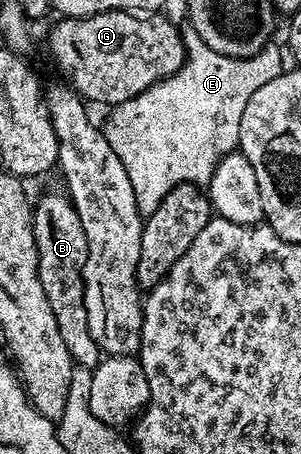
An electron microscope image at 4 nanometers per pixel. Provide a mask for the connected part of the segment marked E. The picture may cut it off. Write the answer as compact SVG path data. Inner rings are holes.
M192 26L183 32L185 41L185 65L178 72L152 84L143 94L131 98L122 104L114 104L108 109L109 117L103 123L103 131L111 150L119 154L119 162L123 162L123 170L127 170L127 178L131 178L131 186L135 190L135 202L139 206L142 217L148 217L163 202L163 198L173 187L180 184L208 185L215 174L215 166L228 152L238 151L239 122L243 122L243 109L251 94L259 90L259 86L267 86L271 78L279 78L283 71L281 52L276 43L266 44L259 54L247 58L237 58L221 54L219 50L211 50L203 38Z

